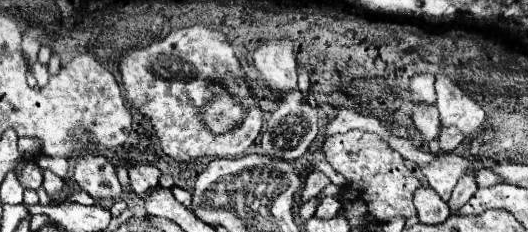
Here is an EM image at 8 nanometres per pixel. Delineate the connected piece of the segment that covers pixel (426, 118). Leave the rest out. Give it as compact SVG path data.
M416 103L414 105L414 115L412 121L416 125L416 129L422 133L424 143L438 139L440 133L440 119L438 119L438 109L434 105L424 105L424 103Z

